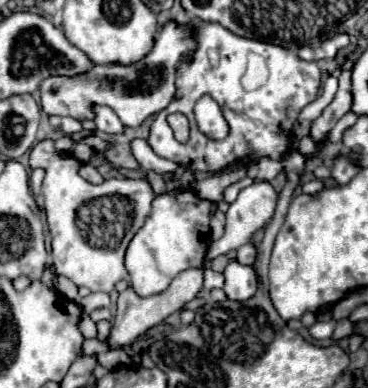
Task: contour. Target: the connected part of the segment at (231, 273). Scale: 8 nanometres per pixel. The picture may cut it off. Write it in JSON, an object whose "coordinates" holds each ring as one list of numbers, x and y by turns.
{"coordinates":[[230,261,226,271,226,285,224,285,224,293,228,299,232,301,248,301,254,293,256,293,256,273,252,267,248,265,238,265,238,261]]}

